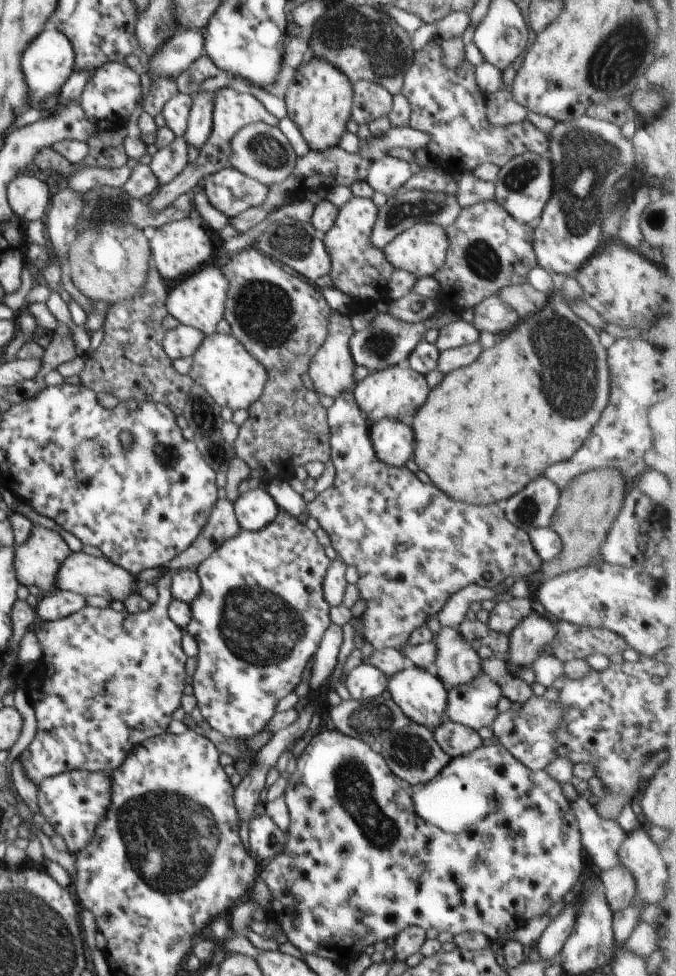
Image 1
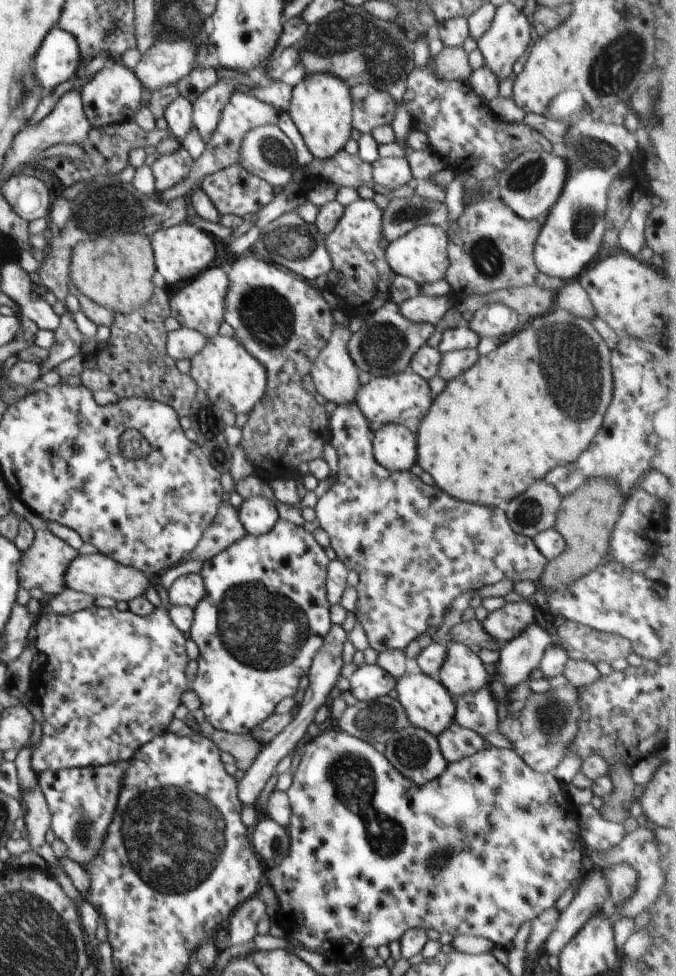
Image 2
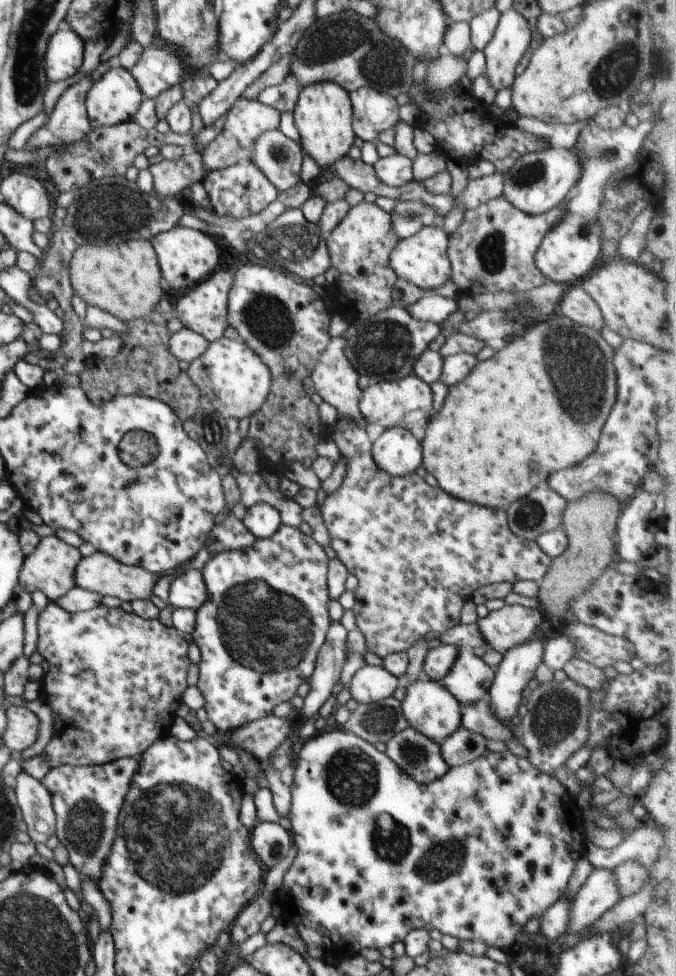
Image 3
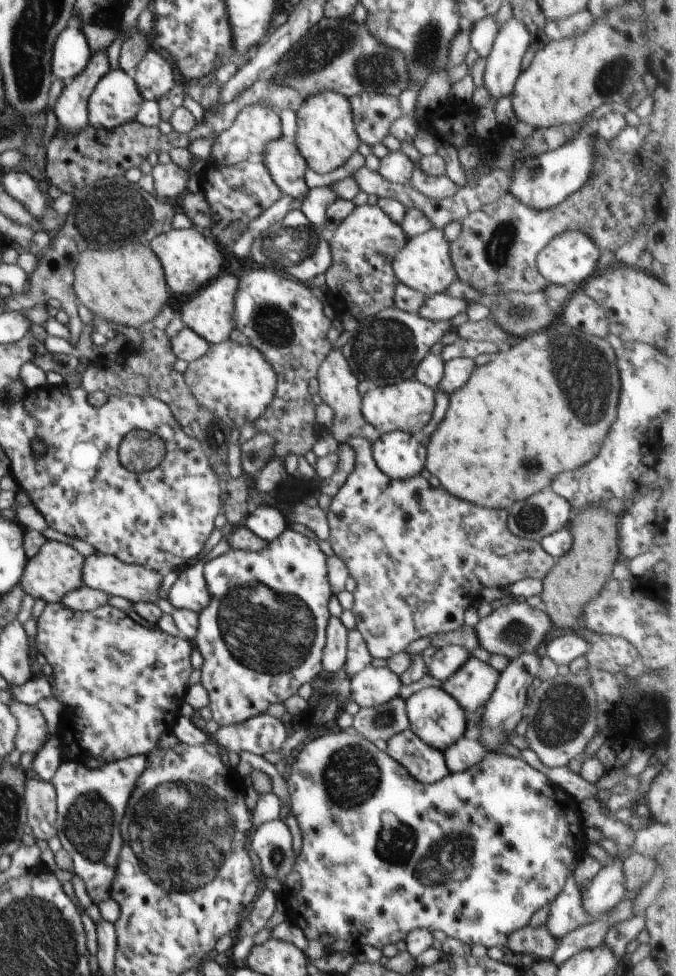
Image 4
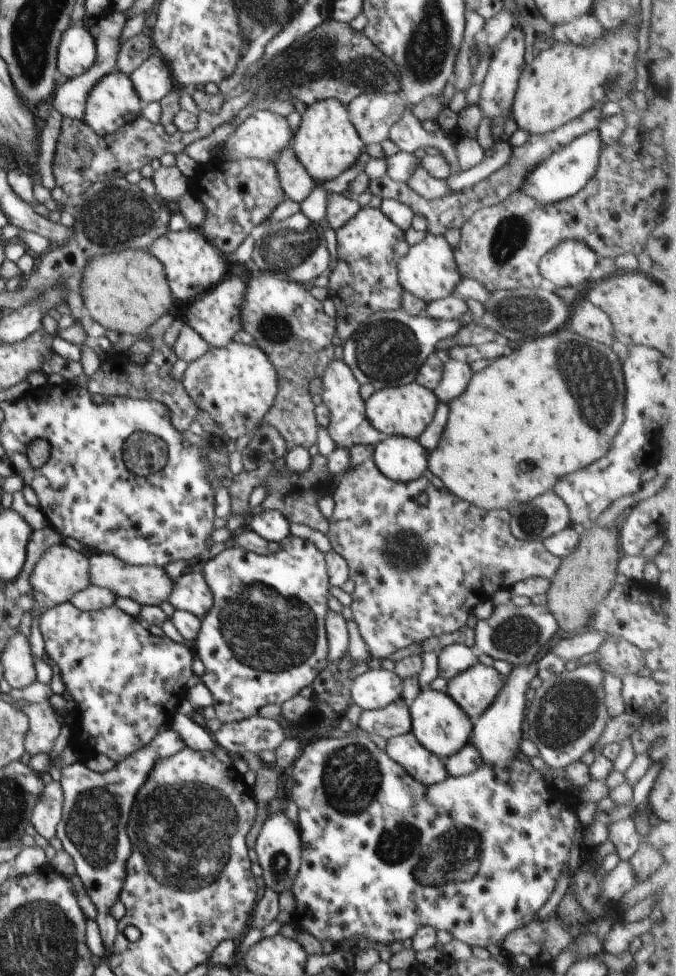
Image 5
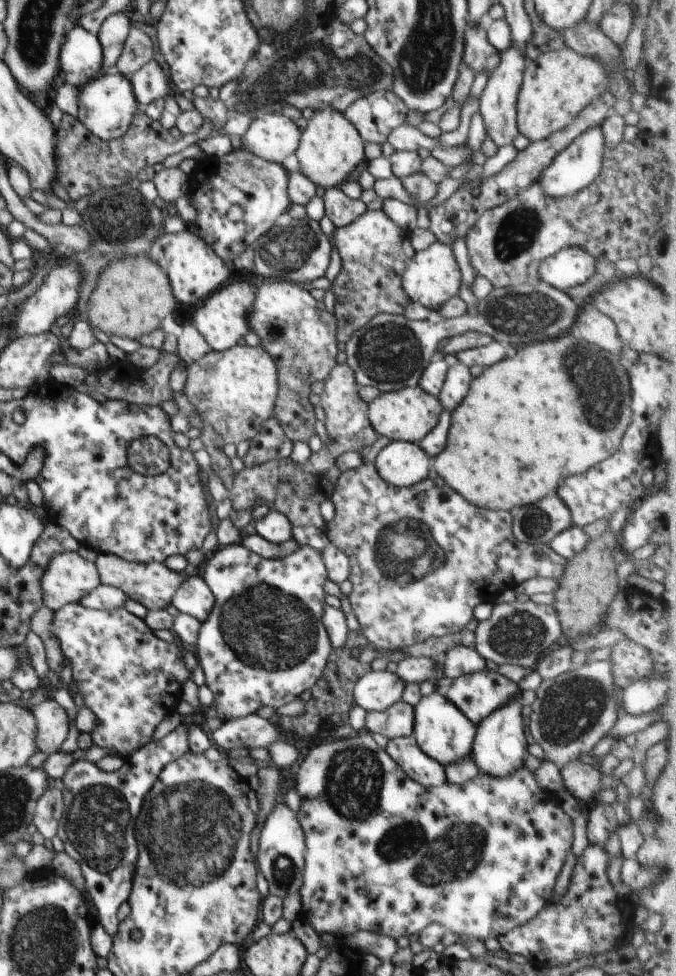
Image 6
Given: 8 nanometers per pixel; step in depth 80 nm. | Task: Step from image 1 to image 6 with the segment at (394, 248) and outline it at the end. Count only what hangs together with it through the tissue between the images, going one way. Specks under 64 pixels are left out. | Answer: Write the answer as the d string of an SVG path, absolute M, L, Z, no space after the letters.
M436 240L426 250L415 251L412 260L408 260L406 270L402 274L402 286L409 300L422 304L430 311L436 311L450 298L458 295L461 288L461 277L462 274L452 248Z

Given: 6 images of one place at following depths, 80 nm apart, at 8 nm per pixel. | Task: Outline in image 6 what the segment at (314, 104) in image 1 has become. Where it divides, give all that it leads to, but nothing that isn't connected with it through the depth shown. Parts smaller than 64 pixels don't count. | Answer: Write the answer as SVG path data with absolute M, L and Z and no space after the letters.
M332 108L314 111L306 128L301 131L302 136L294 154L300 165L300 173L308 176L315 186L324 189L341 187L350 172L364 160L365 142L342 112Z

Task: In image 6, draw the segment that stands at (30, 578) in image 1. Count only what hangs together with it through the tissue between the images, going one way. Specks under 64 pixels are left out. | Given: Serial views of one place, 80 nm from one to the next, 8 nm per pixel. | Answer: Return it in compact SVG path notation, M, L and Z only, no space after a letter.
M68 550L56 554L40 578L42 602L52 611L66 604L80 603L84 596L101 585L96 564Z

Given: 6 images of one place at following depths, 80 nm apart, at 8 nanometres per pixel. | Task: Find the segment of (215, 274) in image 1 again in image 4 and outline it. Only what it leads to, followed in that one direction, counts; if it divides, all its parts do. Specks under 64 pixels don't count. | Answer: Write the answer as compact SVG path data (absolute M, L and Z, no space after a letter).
M219 275L206 286L202 286L198 292L192 294L182 305L181 316L184 325L206 340L209 345L229 340L230 333L235 329L234 294L238 290L238 280L236 276Z

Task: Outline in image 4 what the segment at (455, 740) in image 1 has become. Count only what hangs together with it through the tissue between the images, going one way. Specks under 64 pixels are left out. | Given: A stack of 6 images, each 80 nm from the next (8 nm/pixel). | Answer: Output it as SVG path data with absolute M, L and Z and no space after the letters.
M462 736L452 746L442 751L442 754L444 754L446 767L452 773L462 772L462 770L470 769L470 766L476 766L478 762L482 762L482 758L485 758L488 752L480 740L472 736Z

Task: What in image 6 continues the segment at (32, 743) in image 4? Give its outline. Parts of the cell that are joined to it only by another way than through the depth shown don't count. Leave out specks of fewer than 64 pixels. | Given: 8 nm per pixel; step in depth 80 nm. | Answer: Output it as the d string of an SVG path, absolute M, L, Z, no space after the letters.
M47 699L30 712L36 722L36 750L48 755L59 752L70 732L66 710L56 700Z

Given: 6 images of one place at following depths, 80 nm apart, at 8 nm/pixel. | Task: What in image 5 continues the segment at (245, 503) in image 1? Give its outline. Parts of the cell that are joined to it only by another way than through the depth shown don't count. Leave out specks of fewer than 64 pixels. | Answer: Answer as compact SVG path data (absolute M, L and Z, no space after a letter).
M275 509L264 510L261 514L250 514L246 527L269 542L282 543L291 535L288 520Z

